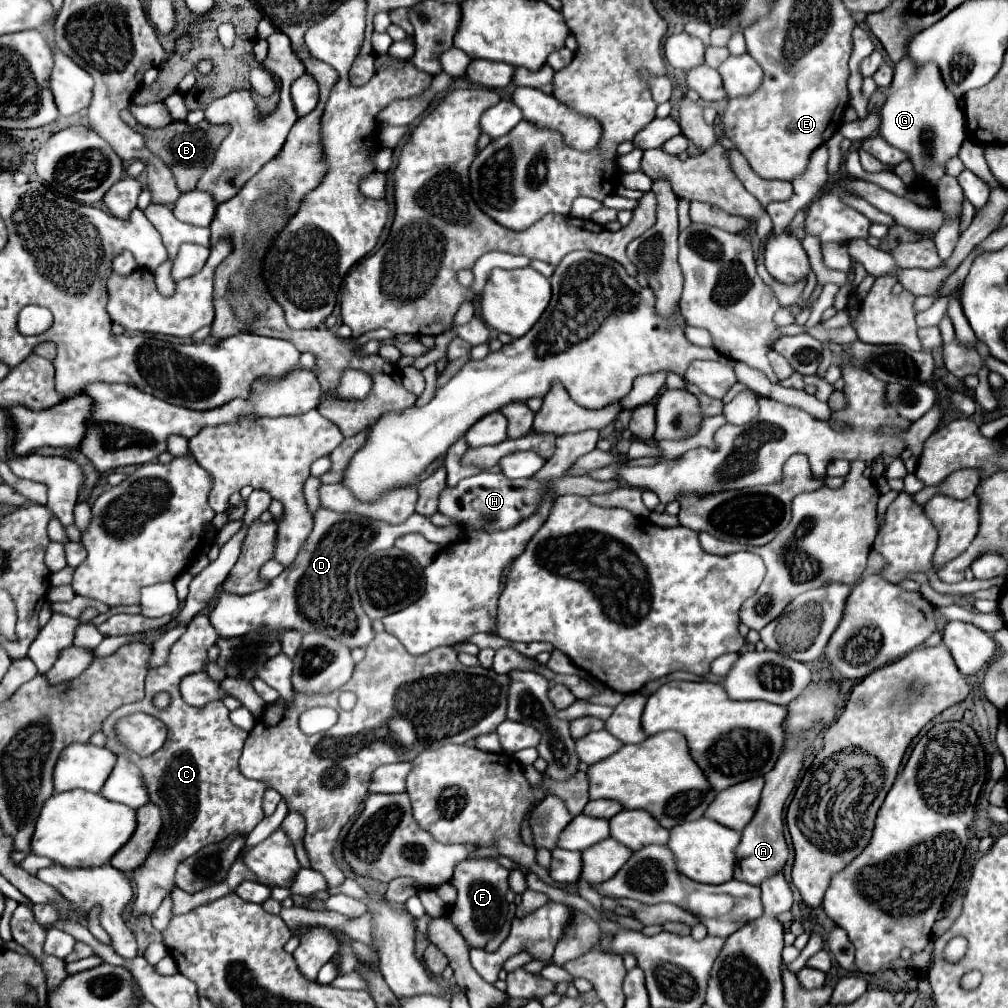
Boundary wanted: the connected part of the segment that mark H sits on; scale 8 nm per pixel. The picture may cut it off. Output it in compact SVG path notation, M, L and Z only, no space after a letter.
M478 473L474 477L462 479L454 489L444 489L440 495L438 511L454 517L460 525L470 525L474 529L494 531L514 527L524 517L532 515L542 497L542 487L534 479L508 479L502 473Z

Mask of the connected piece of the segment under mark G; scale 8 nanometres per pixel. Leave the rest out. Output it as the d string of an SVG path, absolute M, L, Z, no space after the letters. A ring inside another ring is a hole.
M908 49L904 57L894 67L892 93L880 109L880 135L910 155L918 177L936 185L944 175L944 163L958 155L962 141L966 139L966 117L958 107L958 99L944 89L944 81L940 77L940 69L936 65L916 65L912 57L908 57Z

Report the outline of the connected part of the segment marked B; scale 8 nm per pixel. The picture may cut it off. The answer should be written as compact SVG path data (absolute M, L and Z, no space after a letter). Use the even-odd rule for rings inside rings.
M128 111L122 113L122 119L132 129L140 131L144 135L144 139L146 139L146 147L150 149L150 153L156 155L158 159L162 159L170 167L170 171L174 173L174 177L178 181L180 191L196 189L196 181L200 179L204 169L212 161L212 155L214 155L216 147L220 145L220 141L224 139L224 135L230 129L230 125L212 125L208 121L202 121L198 125L194 125L194 127L184 123L184 121L172 121L170 125L166 125L162 129L150 129L150 127L142 127L140 123L136 123L136 119Z

